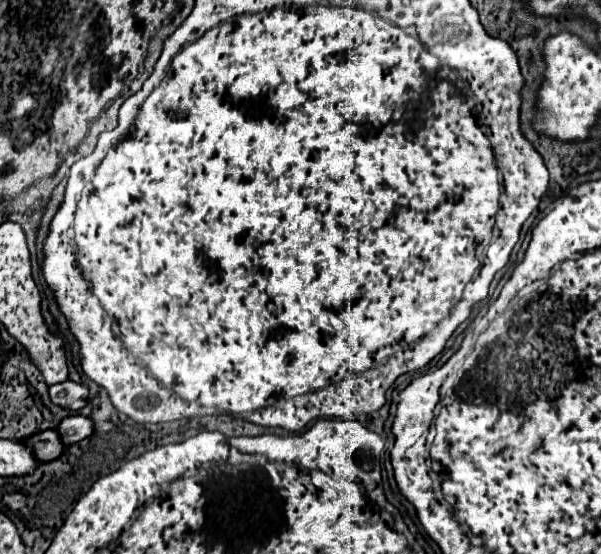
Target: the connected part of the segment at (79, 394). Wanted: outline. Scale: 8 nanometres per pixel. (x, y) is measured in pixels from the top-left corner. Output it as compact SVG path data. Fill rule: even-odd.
M66 380L50 386L50 398L54 404L66 410L82 410L88 404L88 388L84 384Z

